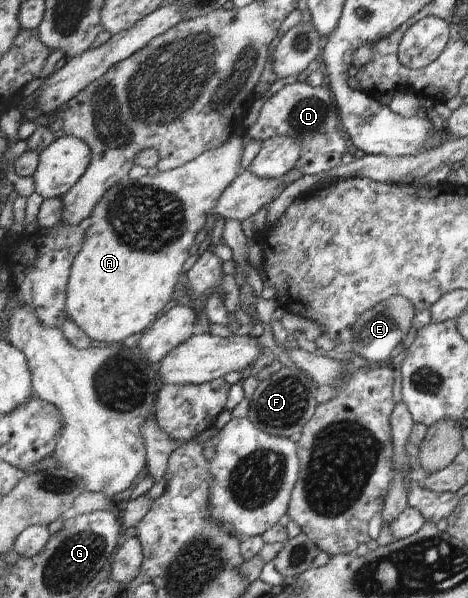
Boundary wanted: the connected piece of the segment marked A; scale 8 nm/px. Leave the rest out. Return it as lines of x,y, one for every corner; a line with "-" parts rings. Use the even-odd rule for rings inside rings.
244,128
235,132
223,146
179,168
160,171
153,176
146,174
140,179
123,179
111,187
93,209
86,222
84,246
70,272
66,300
69,318
92,340
115,345
137,332
148,330
160,318
173,298
172,292
179,284
187,258
196,247
197,234
215,221
214,210
221,195
245,170
241,164
245,132

